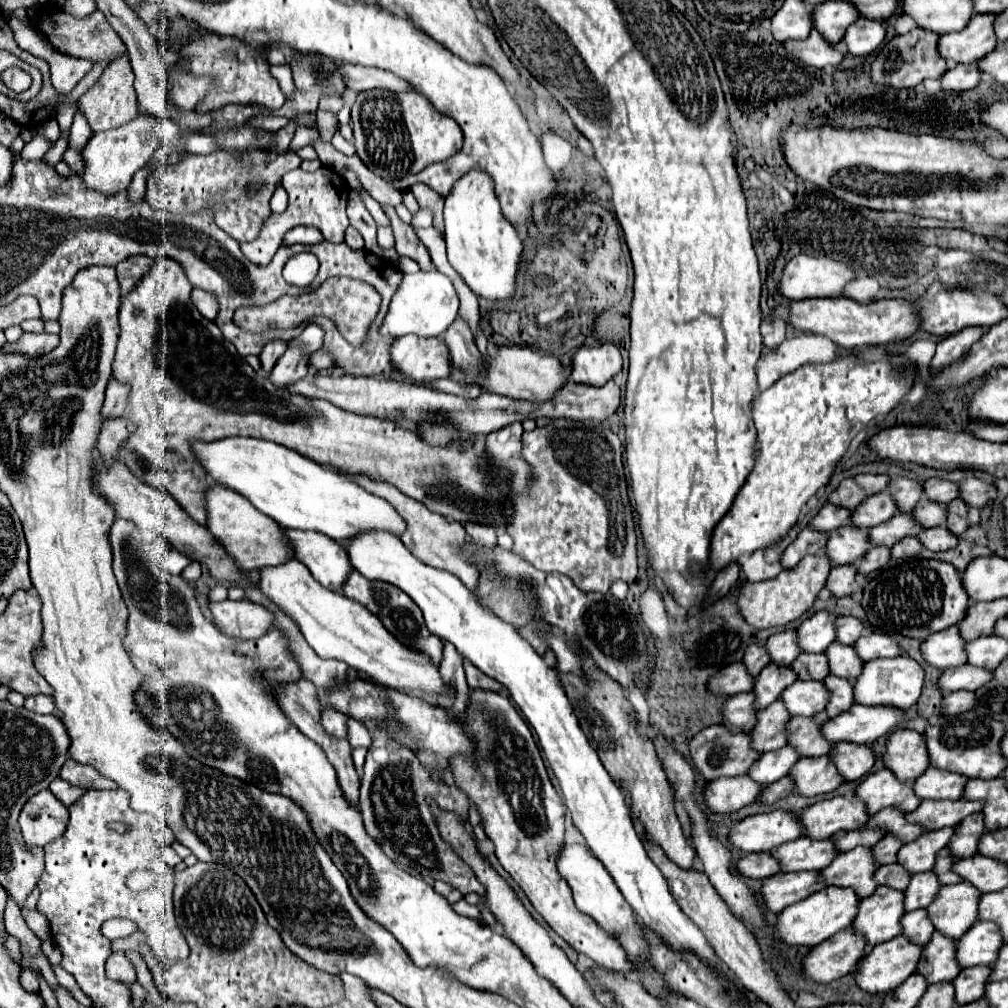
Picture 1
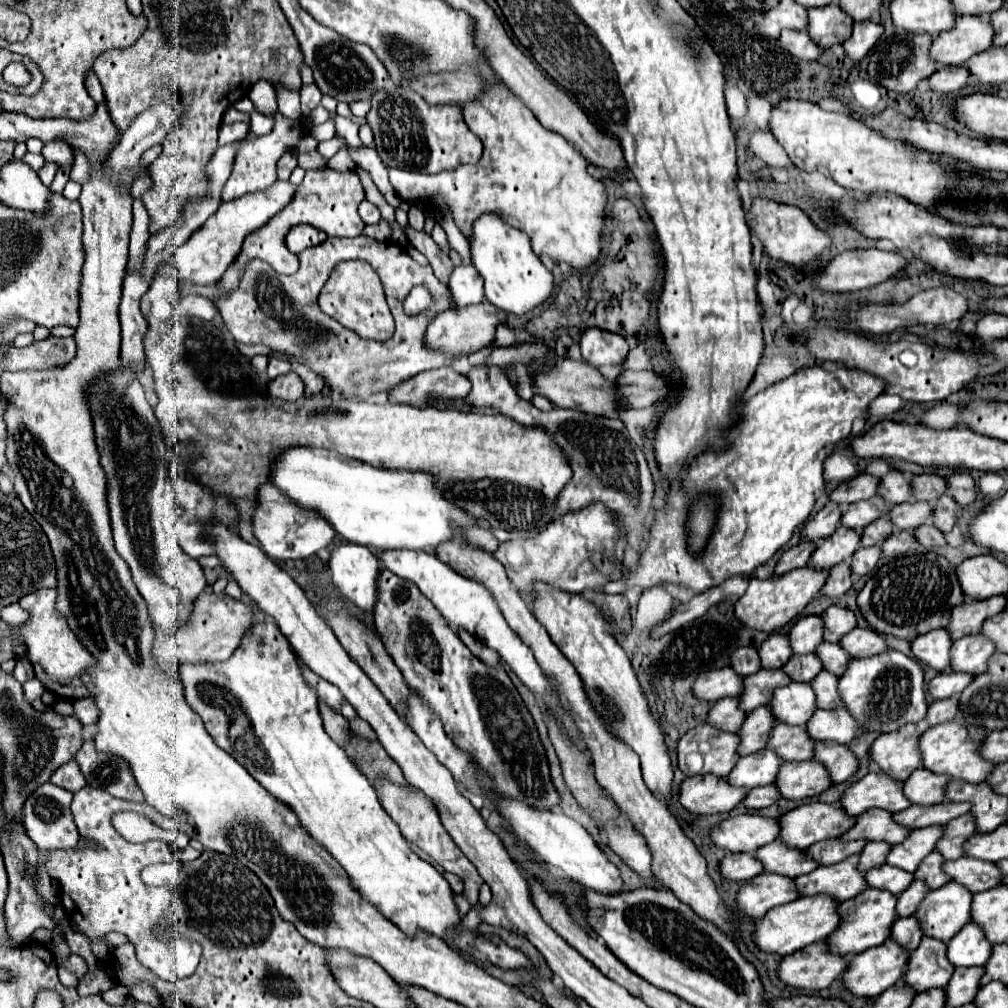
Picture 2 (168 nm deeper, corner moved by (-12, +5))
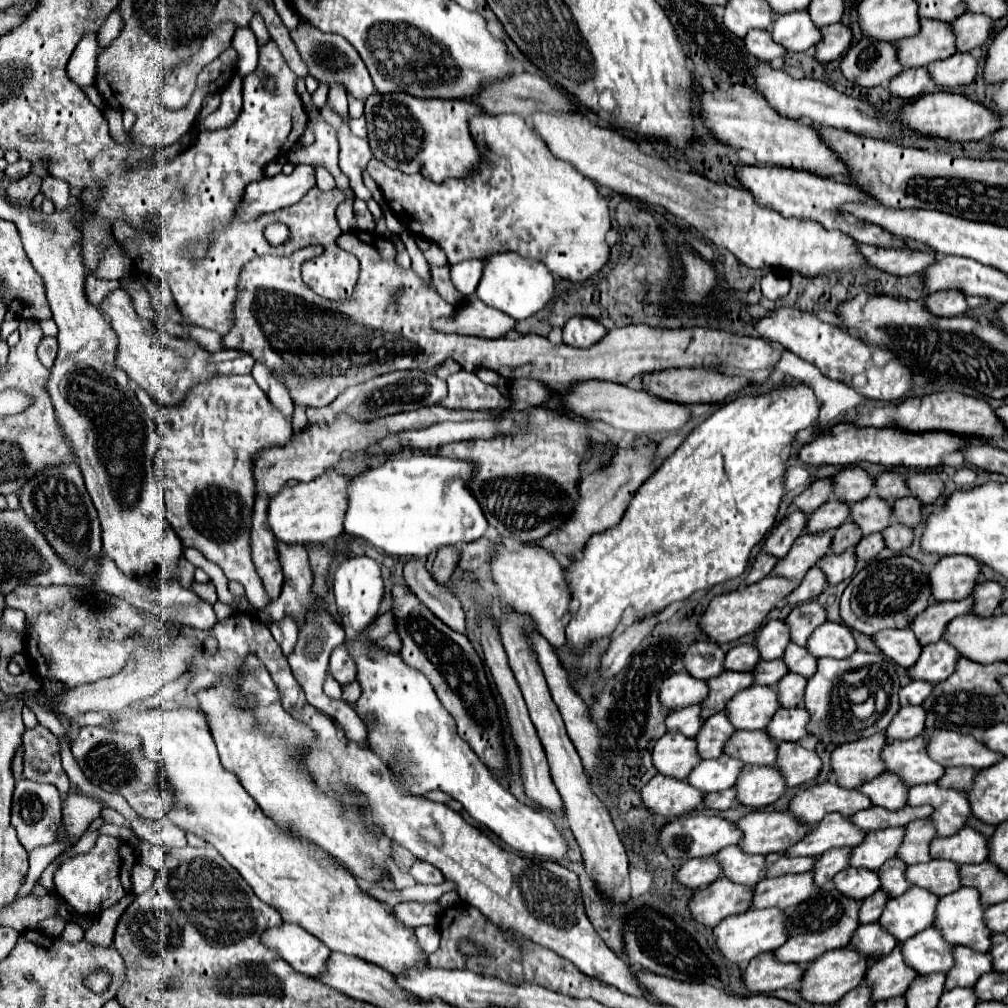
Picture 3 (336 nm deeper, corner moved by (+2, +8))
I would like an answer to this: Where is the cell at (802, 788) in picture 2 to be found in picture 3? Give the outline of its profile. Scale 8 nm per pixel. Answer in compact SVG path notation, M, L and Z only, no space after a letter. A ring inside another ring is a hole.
M746 765L736 783L738 787L738 803L750 805L754 809L762 809L786 793L786 781L778 767L764 765Z

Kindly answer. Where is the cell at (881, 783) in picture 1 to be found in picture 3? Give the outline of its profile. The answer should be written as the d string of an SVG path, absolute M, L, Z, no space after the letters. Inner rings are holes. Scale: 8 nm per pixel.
M834 781L808 787L790 801L790 811L804 823L818 823L826 813L846 811L846 815L854 815L868 807L872 807L870 797L858 789L842 789Z

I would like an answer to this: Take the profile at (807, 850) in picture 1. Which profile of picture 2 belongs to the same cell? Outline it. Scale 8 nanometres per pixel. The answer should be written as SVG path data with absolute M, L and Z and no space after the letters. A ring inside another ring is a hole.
M778 840L768 846L762 846L756 852L756 860L764 866L764 872L784 874L788 878L796 878L818 868L818 864L812 858L808 858L802 850L788 848Z

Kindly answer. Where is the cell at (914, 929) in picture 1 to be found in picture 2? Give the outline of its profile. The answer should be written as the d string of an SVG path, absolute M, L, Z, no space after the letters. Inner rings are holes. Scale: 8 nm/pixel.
M914 916L898 918L896 926L892 926L892 940L900 942L900 946L904 946L904 950L908 950L908 952L916 950L922 940L922 930L920 930L916 918Z

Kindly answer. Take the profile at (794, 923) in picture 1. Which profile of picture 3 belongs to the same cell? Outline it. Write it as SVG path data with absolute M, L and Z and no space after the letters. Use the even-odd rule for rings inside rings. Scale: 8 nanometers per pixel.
M778 907L748 909L748 911L740 913L740 915L726 917L722 923L718 923L718 927L714 927L716 945L726 955L726 959L730 959L730 961L734 961L738 965L748 963L756 955L760 955L764 951L774 951L774 949L778 949L778 947L782 947L786 943L786 939L788 939L786 921L788 921L788 915Z

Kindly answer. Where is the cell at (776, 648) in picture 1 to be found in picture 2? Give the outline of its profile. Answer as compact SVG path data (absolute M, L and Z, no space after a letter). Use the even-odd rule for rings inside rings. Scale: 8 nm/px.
M772 634L768 640L762 642L762 646L758 648L760 654L760 662L762 668L782 668L784 662L788 662L788 658L792 656L792 648L788 644L788 636L782 634Z

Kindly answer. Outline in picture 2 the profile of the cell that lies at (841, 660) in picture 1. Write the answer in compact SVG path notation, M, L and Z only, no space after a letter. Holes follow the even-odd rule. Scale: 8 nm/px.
M822 642L816 648L816 654L820 654L820 662L824 662L824 670L828 670L828 672L832 672L836 676L842 676L848 662L850 662L850 656L838 644Z

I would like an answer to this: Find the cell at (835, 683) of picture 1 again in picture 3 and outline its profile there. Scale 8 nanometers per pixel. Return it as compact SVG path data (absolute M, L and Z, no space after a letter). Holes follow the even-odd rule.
M788 673L782 677L782 683L778 683L778 697L782 707L802 707L804 705L804 691L806 691L808 679L798 673Z

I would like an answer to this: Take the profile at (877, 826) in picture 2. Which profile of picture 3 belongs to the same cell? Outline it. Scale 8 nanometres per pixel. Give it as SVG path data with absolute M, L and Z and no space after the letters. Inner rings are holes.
M830 813L820 821L818 827L812 829L810 835L806 835L802 841L790 847L786 855L814 857L834 847L856 847L858 843L864 841L864 837L866 837L866 831L856 827L850 821L850 817L842 813Z

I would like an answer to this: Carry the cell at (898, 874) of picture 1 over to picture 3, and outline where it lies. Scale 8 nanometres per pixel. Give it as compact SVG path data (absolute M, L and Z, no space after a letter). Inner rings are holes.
M846 867L846 871L840 871L834 877L834 885L844 895L850 895L850 897L862 901L880 889L880 877L876 875L876 871L870 871L870 869Z

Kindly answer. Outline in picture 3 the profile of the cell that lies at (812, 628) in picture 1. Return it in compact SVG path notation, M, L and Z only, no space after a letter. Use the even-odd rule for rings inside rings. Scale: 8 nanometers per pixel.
M782 619L768 621L756 639L756 647L762 659L782 659L788 643L790 643L790 627Z

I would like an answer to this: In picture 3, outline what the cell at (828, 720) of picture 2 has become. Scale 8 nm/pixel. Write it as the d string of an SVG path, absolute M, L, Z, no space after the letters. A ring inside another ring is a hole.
M804 707L782 709L778 711L778 715L774 715L766 731L778 743L780 741L800 741L802 737L810 733L808 723L810 723L810 713Z

